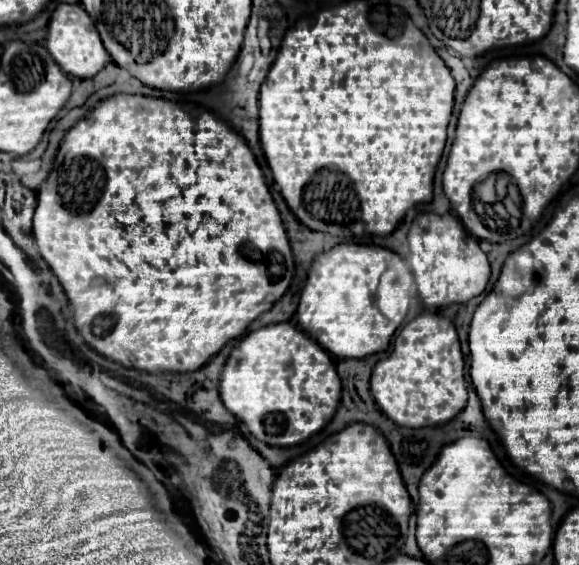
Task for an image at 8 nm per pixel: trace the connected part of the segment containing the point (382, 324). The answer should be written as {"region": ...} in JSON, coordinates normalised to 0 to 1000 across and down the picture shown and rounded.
{"region":[[[584,432],[573,442],[549,450],[532,478],[528,506],[518,520],[518,538],[511,549],[518,581],[580,634],[629,634],[636,627],[667,619],[674,612],[677,591],[684,588],[691,573],[691,570],[677,570],[663,563],[649,542],[649,506],[656,499],[660,481],[670,471],[674,471],[674,446],[656,435]]]}

